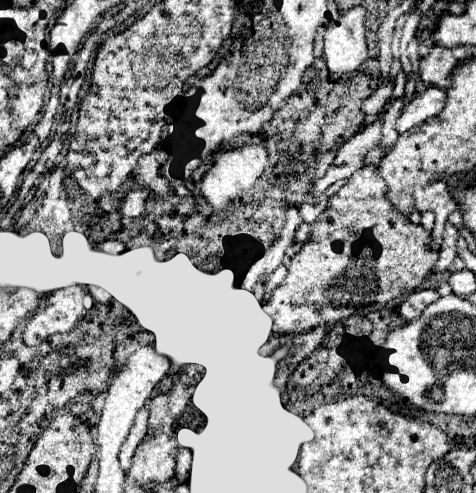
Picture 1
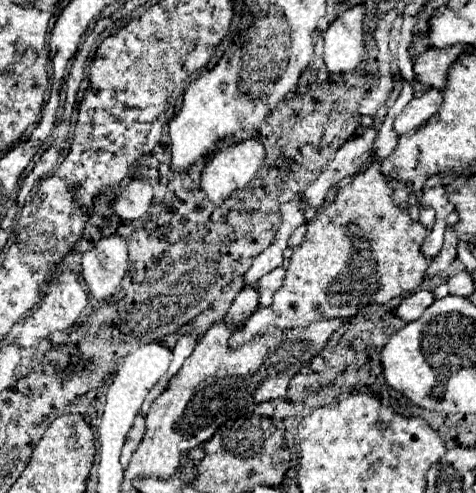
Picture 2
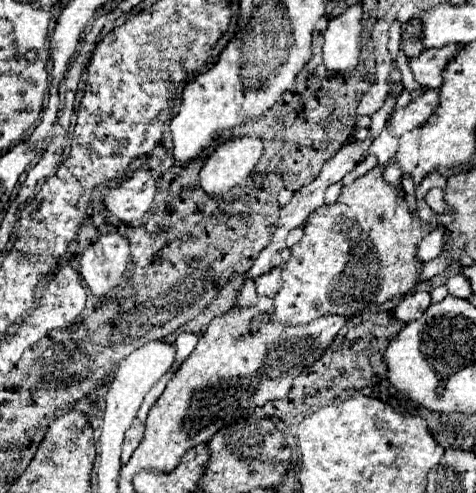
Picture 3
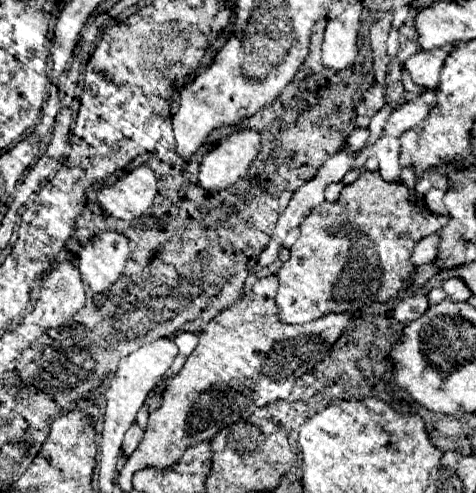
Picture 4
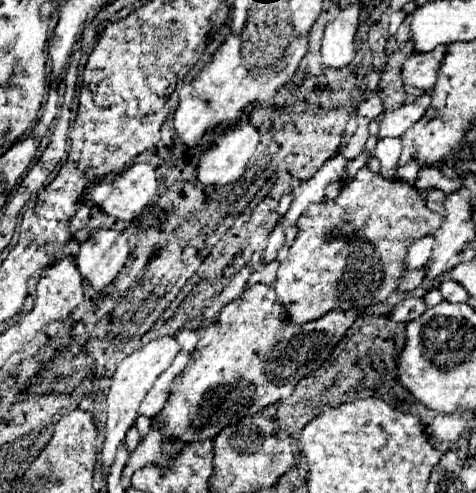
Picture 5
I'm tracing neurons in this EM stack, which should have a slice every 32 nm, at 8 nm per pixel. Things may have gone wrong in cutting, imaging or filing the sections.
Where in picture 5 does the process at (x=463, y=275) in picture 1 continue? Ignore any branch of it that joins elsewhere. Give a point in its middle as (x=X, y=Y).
(x=455, y=292)

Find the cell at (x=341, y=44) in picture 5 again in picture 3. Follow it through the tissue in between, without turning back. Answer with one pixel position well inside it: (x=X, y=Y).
(x=342, y=41)

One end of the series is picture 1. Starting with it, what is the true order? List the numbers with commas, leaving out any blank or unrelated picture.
1, 2, 3, 4, 5

